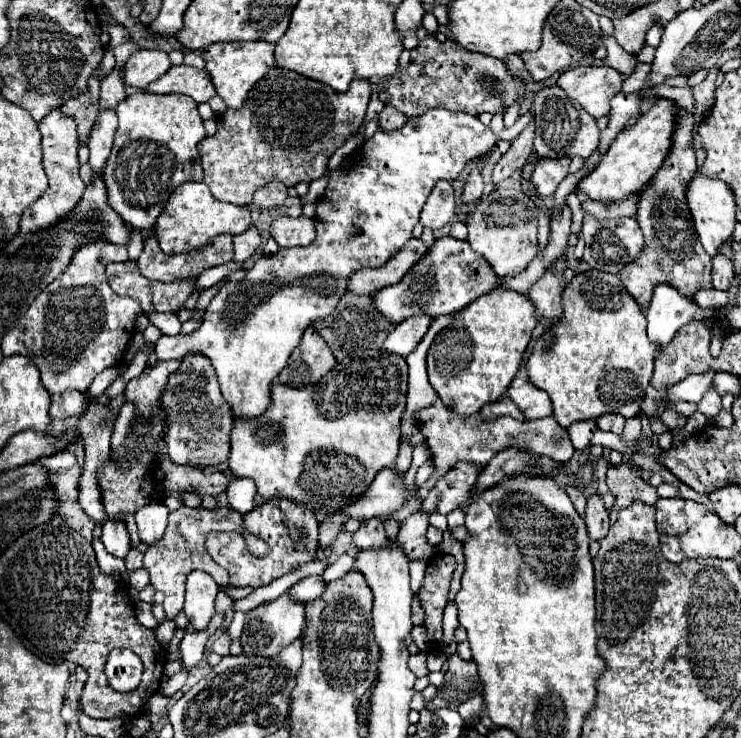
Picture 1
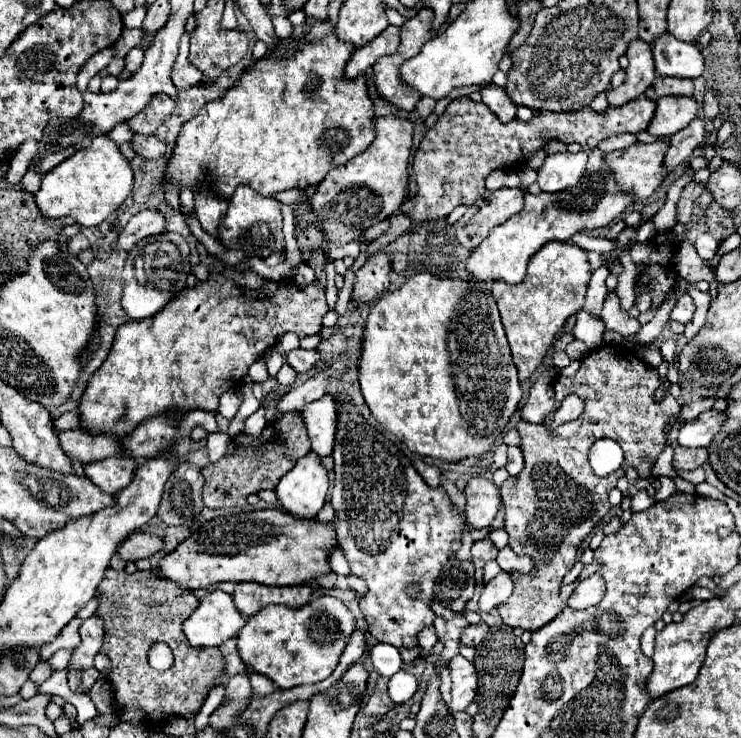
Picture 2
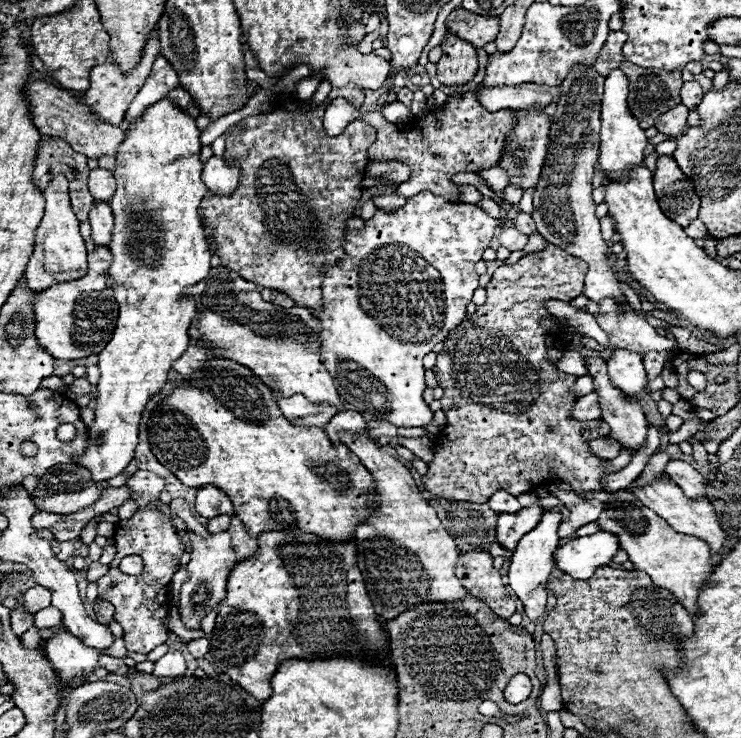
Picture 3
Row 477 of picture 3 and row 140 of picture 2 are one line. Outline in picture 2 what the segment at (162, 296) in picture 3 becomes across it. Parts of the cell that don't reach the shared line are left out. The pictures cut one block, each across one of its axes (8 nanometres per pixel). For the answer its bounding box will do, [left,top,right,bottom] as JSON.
[34,134,134,226]

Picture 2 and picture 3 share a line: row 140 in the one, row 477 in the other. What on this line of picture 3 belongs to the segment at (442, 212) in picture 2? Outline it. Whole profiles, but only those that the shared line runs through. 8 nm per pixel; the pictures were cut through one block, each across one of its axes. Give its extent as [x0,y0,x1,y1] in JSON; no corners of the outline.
[422,244,610,504]

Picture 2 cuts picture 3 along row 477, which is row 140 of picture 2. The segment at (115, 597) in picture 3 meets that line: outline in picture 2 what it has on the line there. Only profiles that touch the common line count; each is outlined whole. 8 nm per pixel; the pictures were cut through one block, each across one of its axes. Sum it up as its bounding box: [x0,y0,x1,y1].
[132,134,166,160]

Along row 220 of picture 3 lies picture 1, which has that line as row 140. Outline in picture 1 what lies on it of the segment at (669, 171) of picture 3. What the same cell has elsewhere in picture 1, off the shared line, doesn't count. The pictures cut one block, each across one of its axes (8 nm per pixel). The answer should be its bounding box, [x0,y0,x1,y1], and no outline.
[620,108,712,308]

